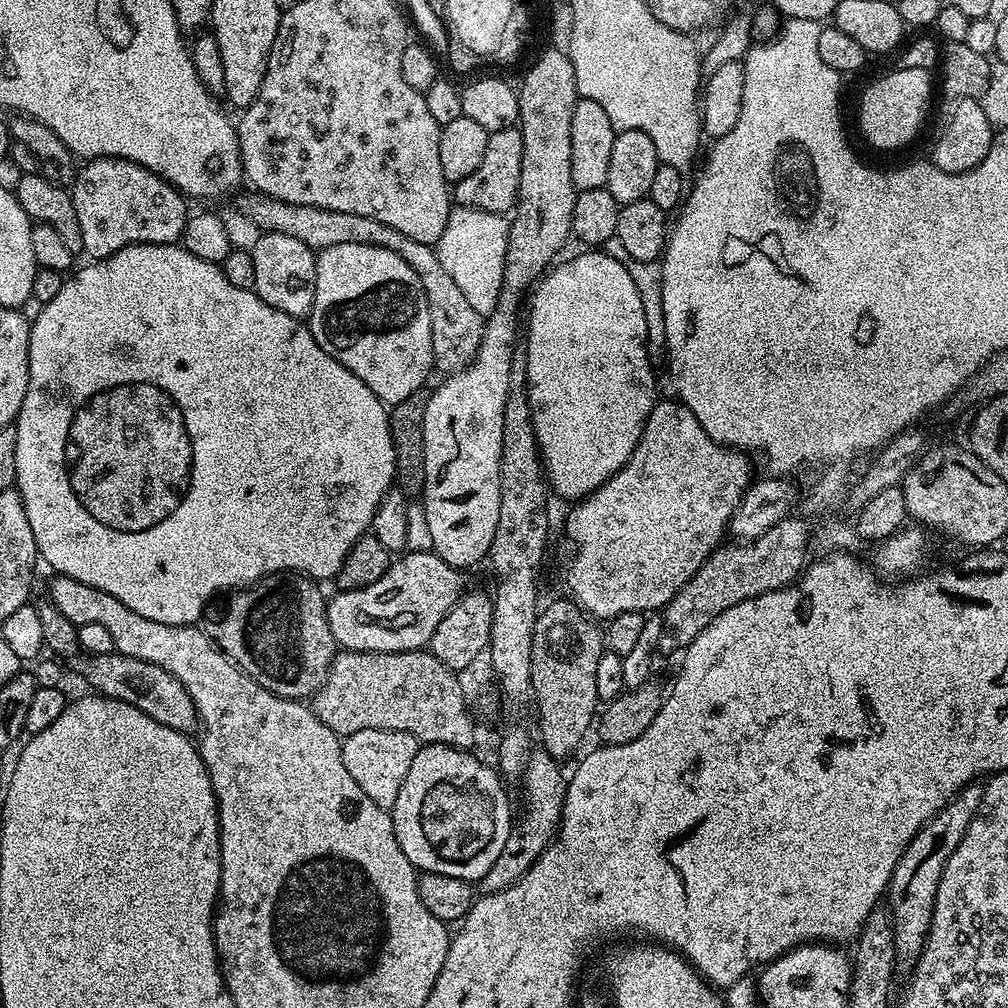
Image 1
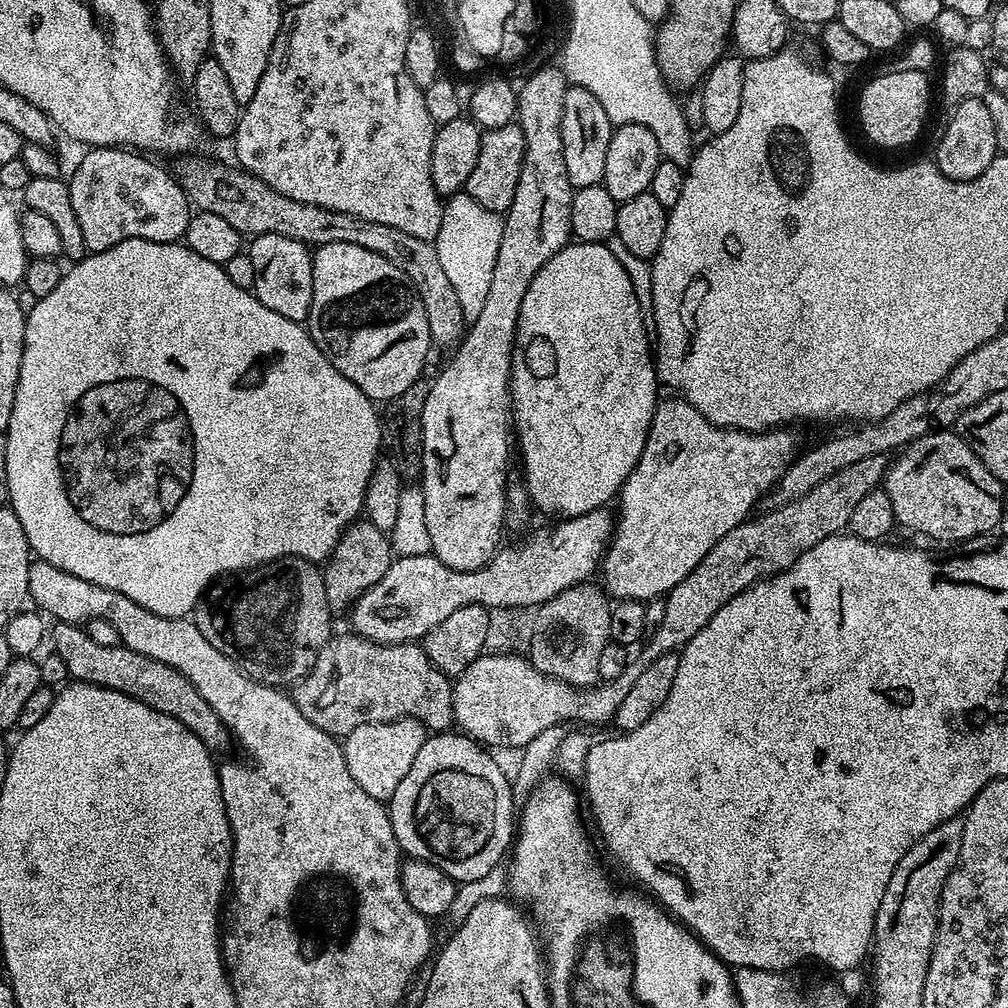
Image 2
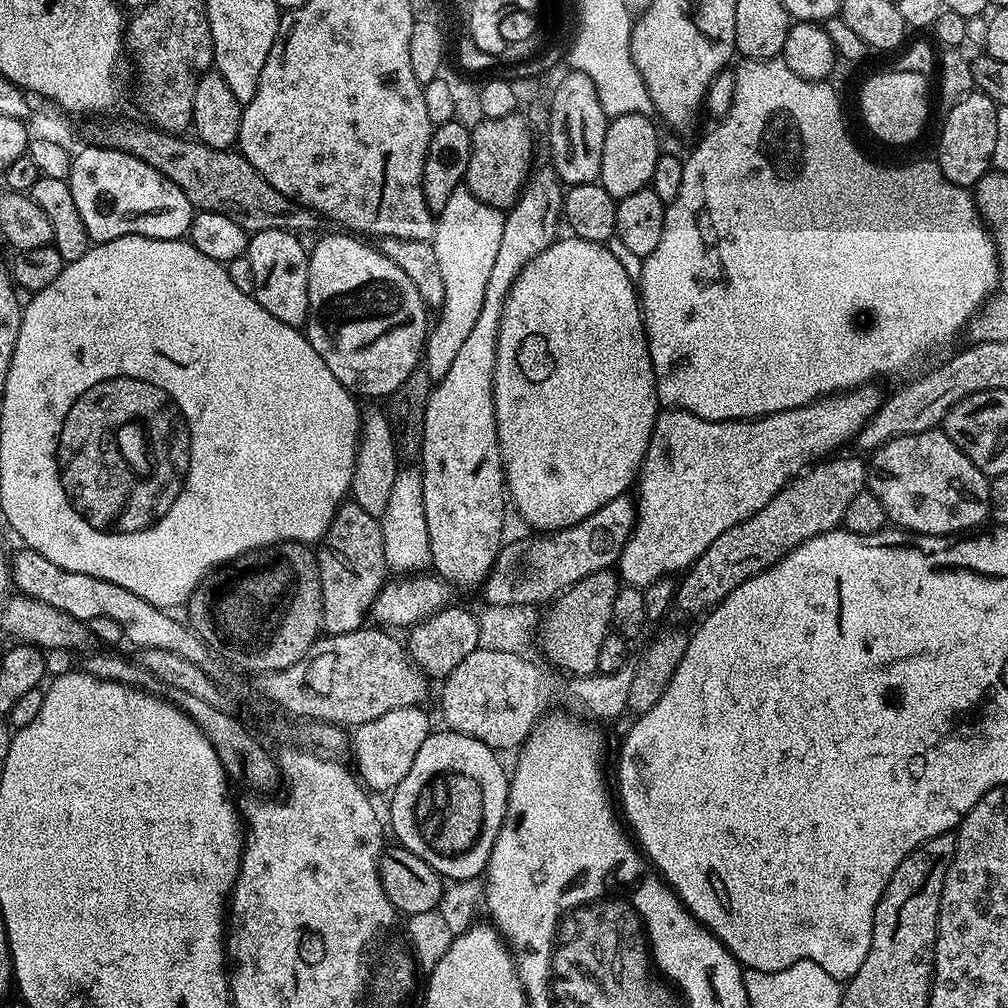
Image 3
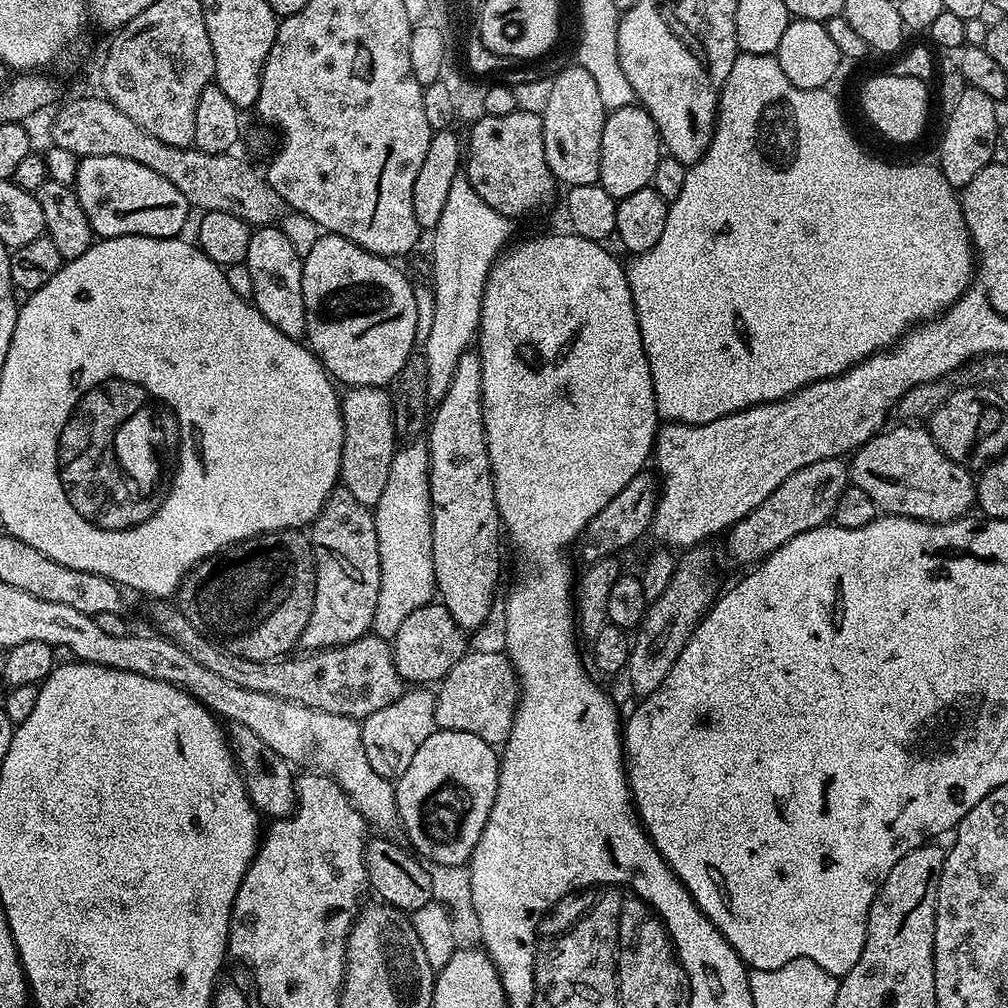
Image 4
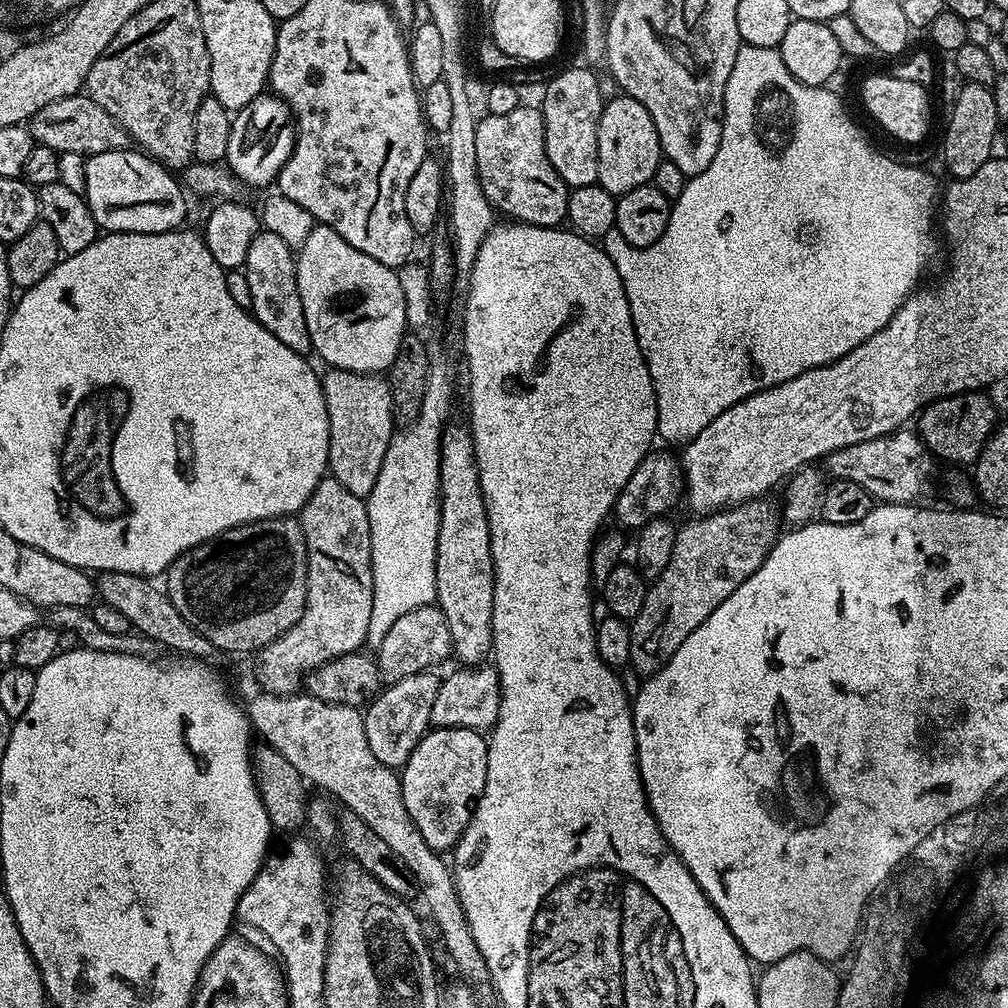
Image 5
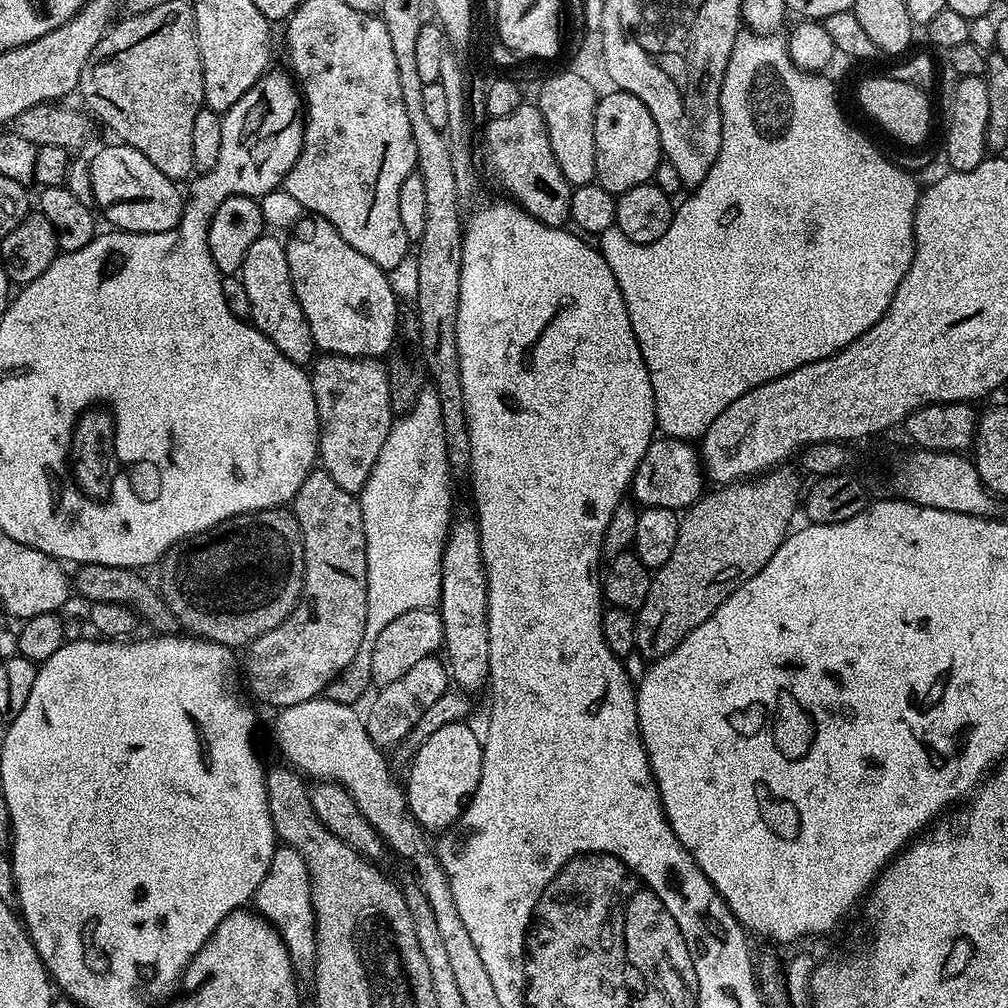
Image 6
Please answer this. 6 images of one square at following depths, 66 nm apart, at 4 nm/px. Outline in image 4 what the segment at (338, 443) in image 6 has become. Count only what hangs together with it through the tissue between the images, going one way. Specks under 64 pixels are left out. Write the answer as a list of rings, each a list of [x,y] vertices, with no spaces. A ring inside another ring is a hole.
[[[353,388],[340,396],[340,413],[344,423],[342,442],[342,462],[339,483],[362,506],[375,509],[382,490],[386,490],[386,478],[390,478],[392,459],[396,457],[398,437],[392,417],[392,398],[384,388]]]

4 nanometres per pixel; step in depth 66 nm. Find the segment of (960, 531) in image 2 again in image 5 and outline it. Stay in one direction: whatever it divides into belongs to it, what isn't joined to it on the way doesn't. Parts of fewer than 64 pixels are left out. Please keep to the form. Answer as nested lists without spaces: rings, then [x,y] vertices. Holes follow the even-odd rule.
[[[915,431],[891,432],[825,456],[822,468],[832,480],[858,482],[862,490],[882,504],[916,504],[932,492],[932,463],[934,457]]]

